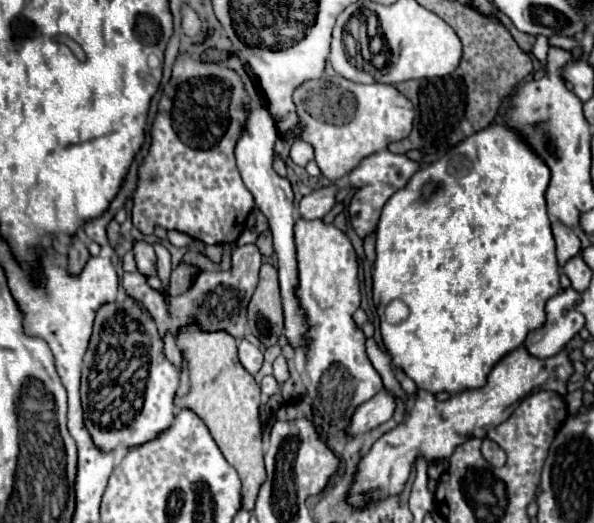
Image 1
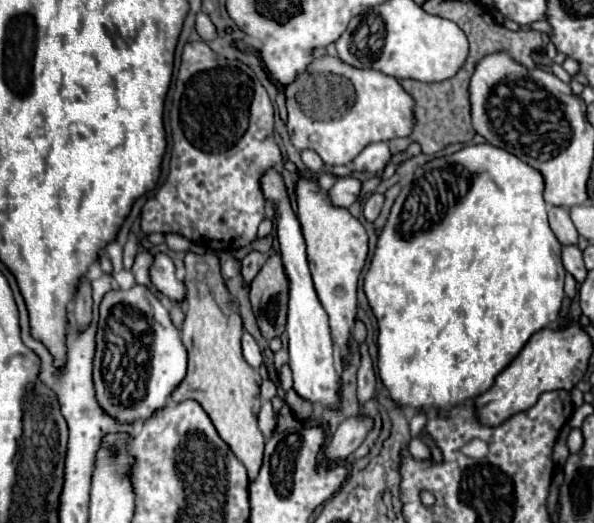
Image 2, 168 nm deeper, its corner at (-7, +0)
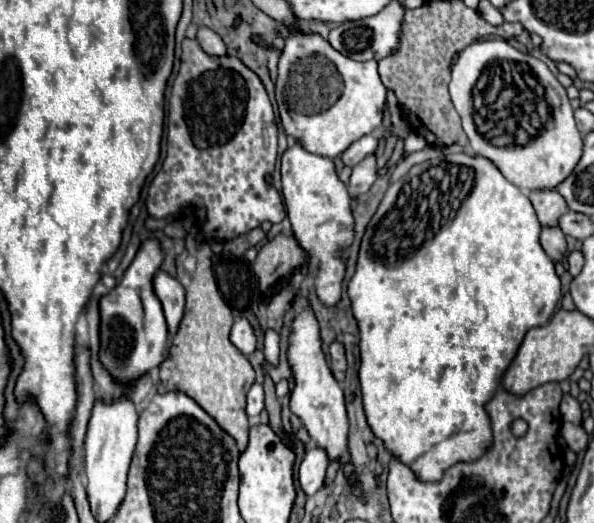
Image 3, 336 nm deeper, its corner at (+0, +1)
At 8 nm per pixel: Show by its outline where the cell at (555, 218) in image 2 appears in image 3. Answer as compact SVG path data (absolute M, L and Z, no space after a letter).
M530 192L530 200L540 224L548 228L558 226L560 216L568 212L568 204L558 192Z

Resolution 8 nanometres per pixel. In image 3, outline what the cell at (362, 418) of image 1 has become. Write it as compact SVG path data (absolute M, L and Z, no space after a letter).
M314 446L306 452L298 470L298 480L308 496L312 496L324 484L328 464L330 464L330 456L324 448Z

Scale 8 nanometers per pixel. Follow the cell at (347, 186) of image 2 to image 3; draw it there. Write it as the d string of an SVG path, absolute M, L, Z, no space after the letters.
M372 154L372 156L366 156L358 166L352 168L352 176L350 176L350 182L348 182L350 196L366 194L376 178L378 178L378 174L376 174L376 158Z

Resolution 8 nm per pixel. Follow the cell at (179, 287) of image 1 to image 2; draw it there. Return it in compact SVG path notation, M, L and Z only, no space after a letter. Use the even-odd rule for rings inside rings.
M215 251L205 255L187 255L187 313L181 325L181 339L189 353L189 367L185 379L171 393L171 401L179 403L185 399L195 399L211 417L221 439L231 447L237 459L247 467L249 479L253 481L259 473L263 461L263 435L257 427L259 413L259 385L261 377L241 355L241 333L243 323L237 309L231 303L225 281L219 273L219 257ZM205 261L209 265L207 273L197 273L195 263Z

